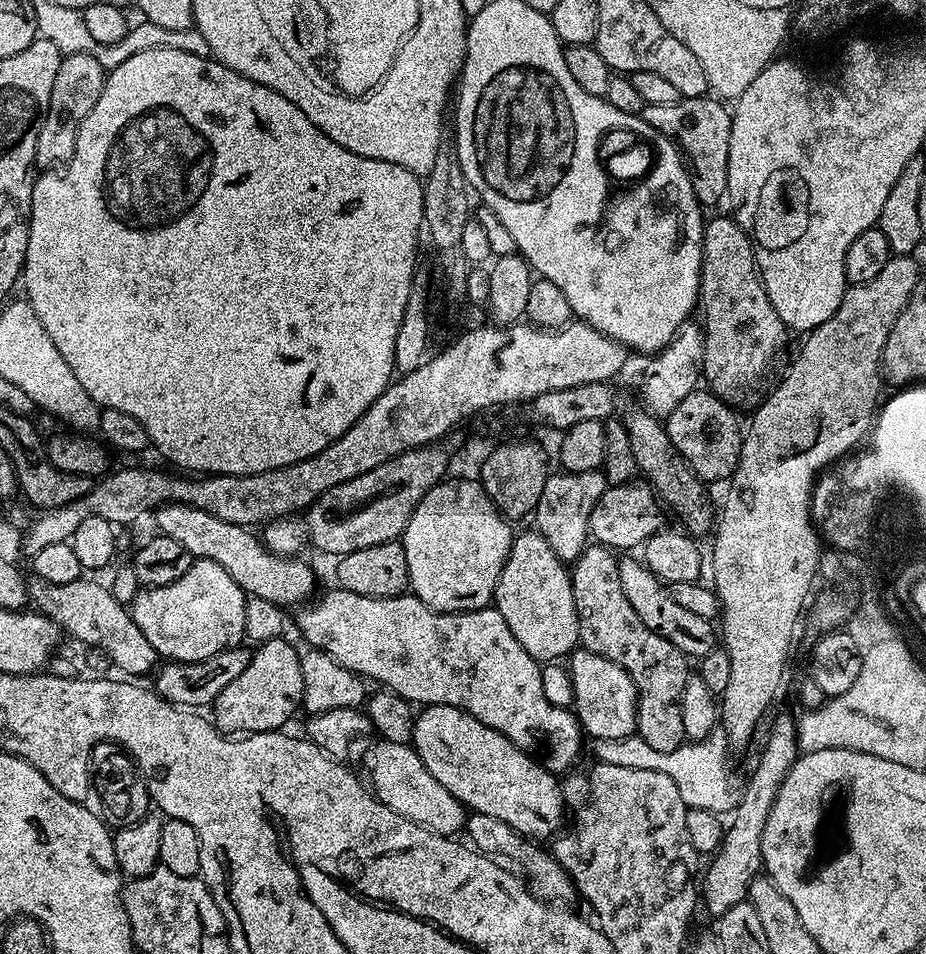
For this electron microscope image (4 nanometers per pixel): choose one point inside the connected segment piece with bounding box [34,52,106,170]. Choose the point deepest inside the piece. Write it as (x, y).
(80, 79)

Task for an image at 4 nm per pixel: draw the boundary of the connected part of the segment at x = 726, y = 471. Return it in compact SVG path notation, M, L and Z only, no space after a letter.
M697 390L686 394L678 406L666 417L666 427L670 434L670 442L686 458L690 470L699 480L727 481L736 471L740 461L740 445L742 443L742 424L736 421L736 416L725 401L721 400L711 390Z

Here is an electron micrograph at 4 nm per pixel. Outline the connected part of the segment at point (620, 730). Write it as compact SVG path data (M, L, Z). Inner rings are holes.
M580 646L567 657L566 667L574 682L572 708L581 729L587 735L589 732L592 740L626 738L636 732L636 687L622 666Z

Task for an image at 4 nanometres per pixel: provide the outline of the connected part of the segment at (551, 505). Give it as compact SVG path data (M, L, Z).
M586 470L584 473L557 471L549 475L546 486L542 489L542 498L538 498L534 528L542 534L542 538L546 538L546 542L550 542L550 550L554 550L560 560L575 562L590 543L590 514L598 498L602 498L602 494L610 485L600 470Z

